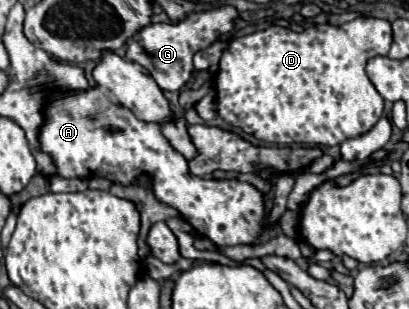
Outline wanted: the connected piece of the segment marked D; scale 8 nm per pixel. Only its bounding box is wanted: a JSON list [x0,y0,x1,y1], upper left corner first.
[214,16,392,146]

